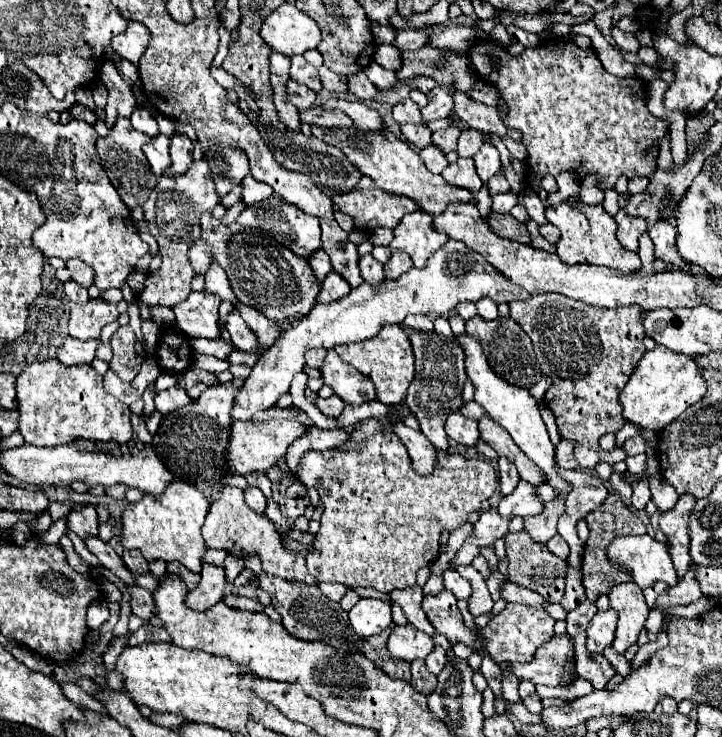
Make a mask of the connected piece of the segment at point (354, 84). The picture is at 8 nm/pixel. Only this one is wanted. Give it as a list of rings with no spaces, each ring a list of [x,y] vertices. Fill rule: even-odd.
[[[363,72],[348,76],[347,80],[348,91],[361,100],[372,100],[378,93],[373,82],[369,82],[369,78]]]

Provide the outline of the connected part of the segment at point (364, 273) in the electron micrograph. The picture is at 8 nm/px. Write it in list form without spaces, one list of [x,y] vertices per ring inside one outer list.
[[[371,254],[359,258],[359,268],[361,268],[361,278],[363,278],[367,284],[377,286],[377,284],[385,282],[383,264],[379,264]]]

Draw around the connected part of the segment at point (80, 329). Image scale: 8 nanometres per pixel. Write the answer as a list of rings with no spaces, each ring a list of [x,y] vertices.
[[[103,298],[89,300],[87,304],[69,302],[69,308],[71,308],[69,336],[77,338],[77,340],[99,338],[101,328],[119,318],[117,306],[107,302],[107,300],[103,300]]]

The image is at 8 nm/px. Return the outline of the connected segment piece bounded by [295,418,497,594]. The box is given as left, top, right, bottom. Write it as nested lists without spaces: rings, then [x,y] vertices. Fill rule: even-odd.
[[[369,418],[357,424],[349,442],[341,448],[331,448],[323,452],[305,452],[297,480],[305,486],[319,488],[325,512],[321,516],[321,530],[315,534],[313,552],[305,556],[309,574],[319,582],[341,582],[349,588],[369,586],[383,594],[395,588],[415,586],[415,574],[419,568],[429,566],[439,556],[439,536],[443,530],[455,530],[467,522],[467,516],[481,508],[483,498],[491,498],[497,490],[497,474],[489,460],[485,458],[463,458],[457,452],[437,450],[437,472],[421,476],[413,472],[409,464],[407,448],[393,434],[393,430],[383,424],[391,418]]]

